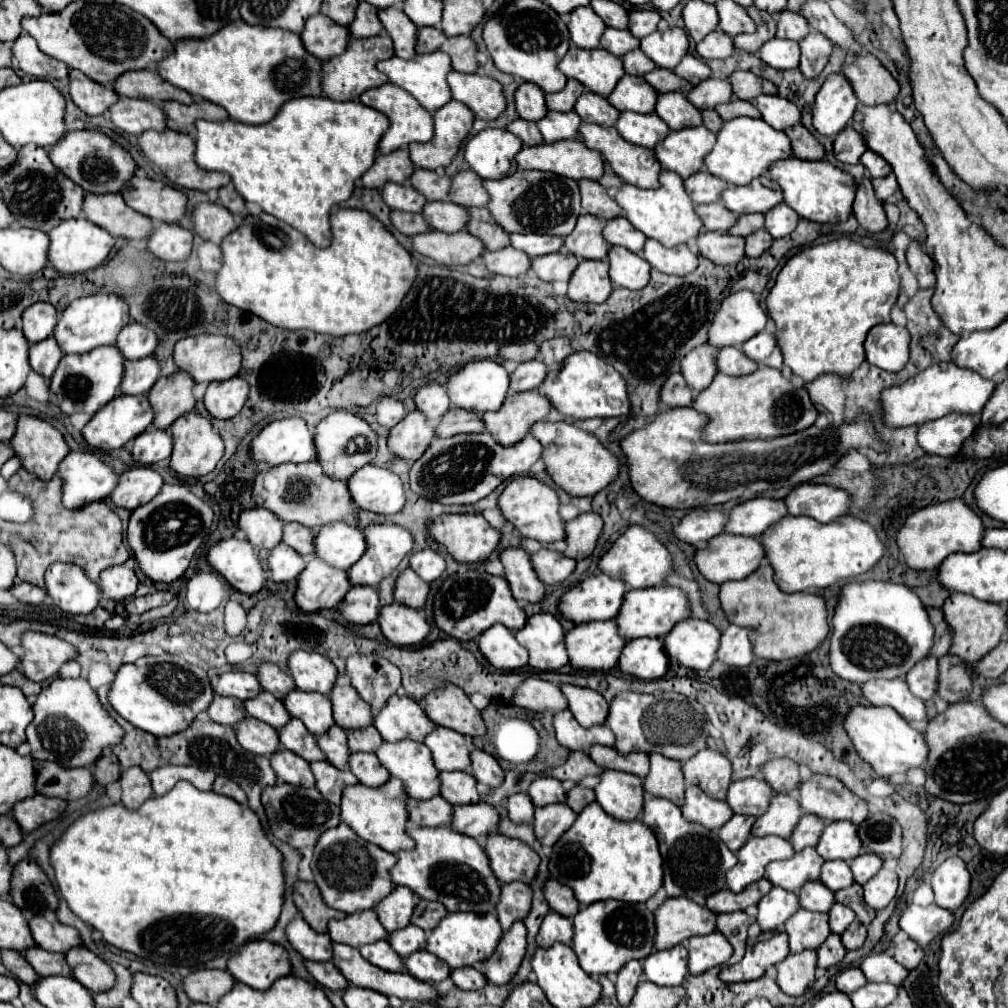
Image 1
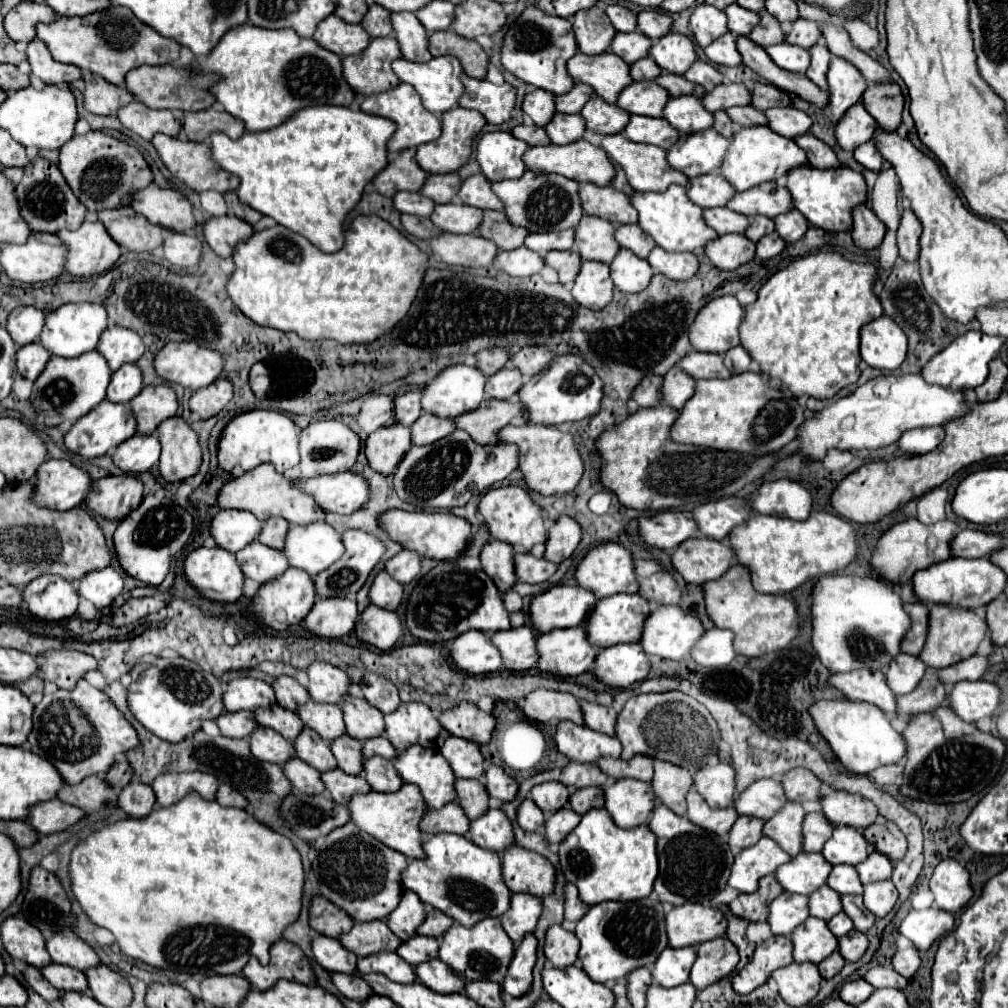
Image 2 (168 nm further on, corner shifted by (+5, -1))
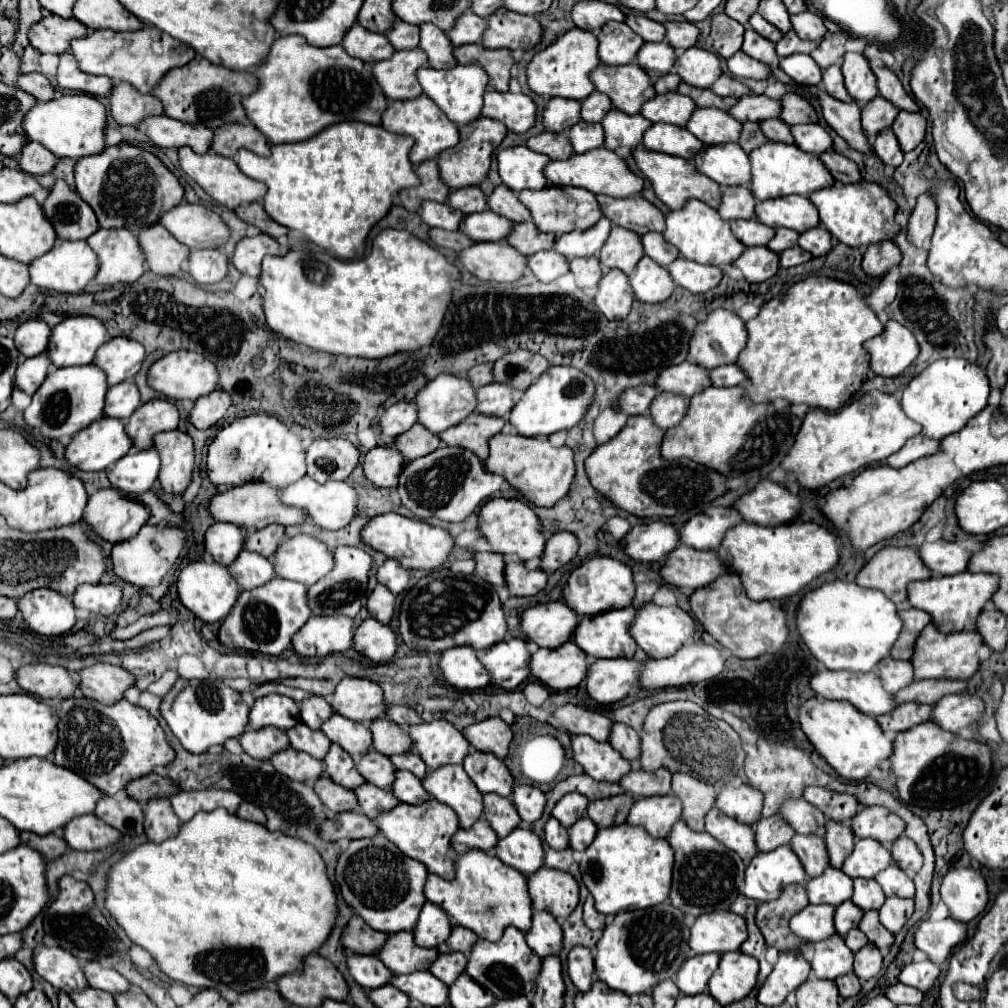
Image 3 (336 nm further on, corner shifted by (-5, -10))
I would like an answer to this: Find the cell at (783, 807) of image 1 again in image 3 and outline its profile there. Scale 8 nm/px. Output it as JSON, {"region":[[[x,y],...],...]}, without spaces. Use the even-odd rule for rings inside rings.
{"region":[[[795,835],[789,843],[801,859],[809,877],[819,877],[827,867],[827,847],[817,835]]]}

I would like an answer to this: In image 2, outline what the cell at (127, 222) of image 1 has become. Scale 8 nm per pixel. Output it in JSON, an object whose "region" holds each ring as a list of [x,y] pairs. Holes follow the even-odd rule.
{"region":[[[129,206],[101,210],[97,212],[97,218],[119,246],[133,252],[149,252],[163,244],[163,228],[149,224],[147,218],[133,212]]]}

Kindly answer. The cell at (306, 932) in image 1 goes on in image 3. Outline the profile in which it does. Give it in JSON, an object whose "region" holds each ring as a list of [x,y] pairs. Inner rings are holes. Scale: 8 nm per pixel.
{"region":[[[353,955],[347,959],[347,965],[353,979],[365,989],[379,989],[393,975],[377,955]]]}

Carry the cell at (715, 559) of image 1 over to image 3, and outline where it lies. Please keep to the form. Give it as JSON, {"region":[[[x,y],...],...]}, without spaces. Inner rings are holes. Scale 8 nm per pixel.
{"region":[[[679,545],[671,555],[667,555],[667,559],[663,559],[659,573],[669,585],[699,589],[727,573],[727,567],[719,561],[715,551],[699,551]]]}

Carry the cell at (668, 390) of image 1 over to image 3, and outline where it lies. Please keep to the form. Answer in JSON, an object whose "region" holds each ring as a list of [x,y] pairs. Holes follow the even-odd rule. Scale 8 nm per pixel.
{"region":[[[643,385],[635,387],[631,391],[623,393],[623,399],[619,399],[617,411],[627,413],[627,415],[647,415],[649,413],[649,403],[659,391],[653,385]]]}

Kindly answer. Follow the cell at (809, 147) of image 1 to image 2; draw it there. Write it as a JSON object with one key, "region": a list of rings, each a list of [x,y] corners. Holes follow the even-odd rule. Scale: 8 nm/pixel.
{"region":[[[801,134],[793,140],[801,150],[805,150],[811,166],[815,166],[815,168],[837,168],[839,166],[835,152],[825,142],[815,138],[813,134]]]}

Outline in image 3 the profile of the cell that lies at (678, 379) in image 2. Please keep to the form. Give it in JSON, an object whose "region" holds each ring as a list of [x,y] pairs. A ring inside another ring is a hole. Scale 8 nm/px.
{"region":[[[659,393],[659,397],[651,401],[649,415],[653,423],[657,423],[657,427],[669,429],[669,427],[675,427],[685,417],[687,405],[689,405],[689,399],[683,399],[681,395]]]}

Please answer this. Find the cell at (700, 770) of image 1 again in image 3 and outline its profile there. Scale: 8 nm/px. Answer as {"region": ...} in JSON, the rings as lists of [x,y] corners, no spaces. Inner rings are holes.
{"region":[[[729,783],[719,791],[715,807],[721,813],[725,813],[725,815],[729,815],[741,823],[753,825],[761,817],[763,793],[755,791],[755,787],[751,787],[751,785],[735,787]]]}

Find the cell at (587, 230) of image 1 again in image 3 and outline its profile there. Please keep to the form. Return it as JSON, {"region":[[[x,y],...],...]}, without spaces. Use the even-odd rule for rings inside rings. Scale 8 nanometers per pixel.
{"region":[[[613,227],[607,243],[599,253],[599,261],[607,269],[621,269],[627,275],[633,273],[639,259],[643,257],[643,245],[639,243],[639,235],[627,231],[623,227]]]}

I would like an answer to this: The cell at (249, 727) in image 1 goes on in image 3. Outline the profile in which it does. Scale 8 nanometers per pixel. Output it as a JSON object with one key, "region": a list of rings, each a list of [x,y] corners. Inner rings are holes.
{"region":[[[287,747],[283,751],[279,751],[277,755],[271,757],[273,767],[287,775],[289,779],[301,781],[301,783],[315,783],[315,779],[319,779],[323,775],[323,763],[313,759],[311,755],[297,751],[293,747]]]}

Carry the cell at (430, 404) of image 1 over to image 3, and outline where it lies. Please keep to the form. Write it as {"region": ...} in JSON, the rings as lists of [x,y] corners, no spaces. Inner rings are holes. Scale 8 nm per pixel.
{"region":[[[401,401],[401,403],[391,405],[389,409],[381,411],[377,423],[381,427],[381,441],[387,443],[387,439],[395,439],[397,435],[411,429],[411,425],[417,423],[415,403]]]}

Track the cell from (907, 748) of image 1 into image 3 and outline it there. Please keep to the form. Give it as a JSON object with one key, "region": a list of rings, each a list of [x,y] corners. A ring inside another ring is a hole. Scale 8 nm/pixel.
{"region":[[[809,699],[799,707],[799,723],[809,743],[823,753],[823,759],[847,781],[861,781],[871,769],[887,761],[893,751],[893,741],[879,729],[875,717],[869,717],[851,703],[831,699]]]}

